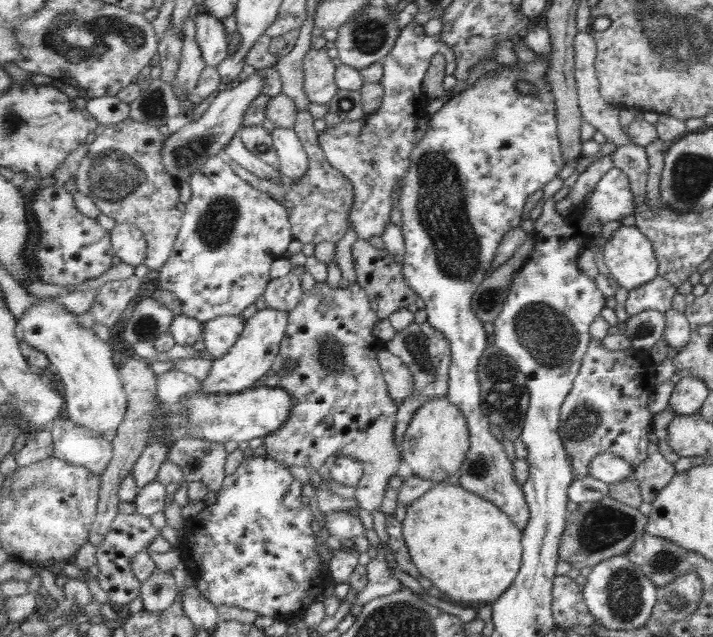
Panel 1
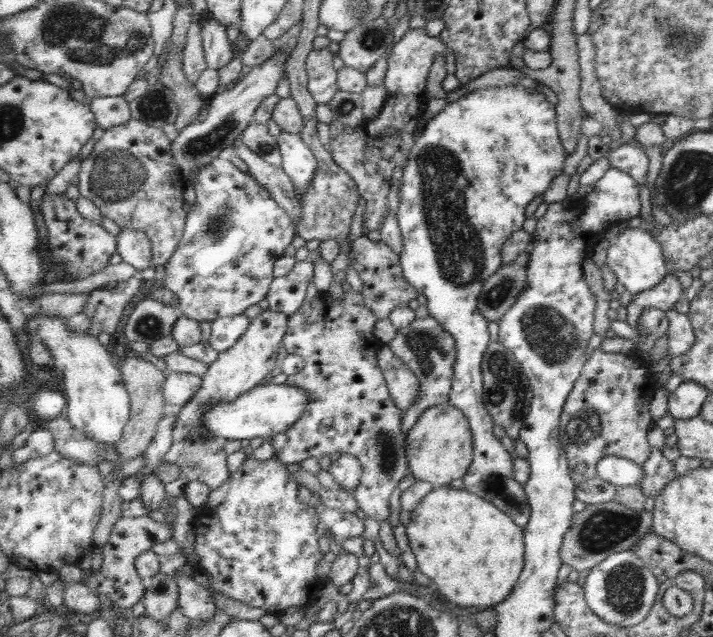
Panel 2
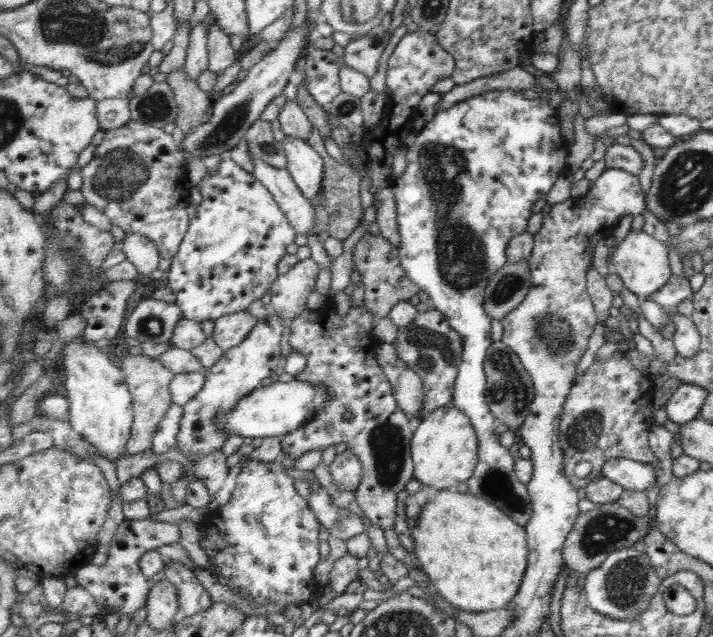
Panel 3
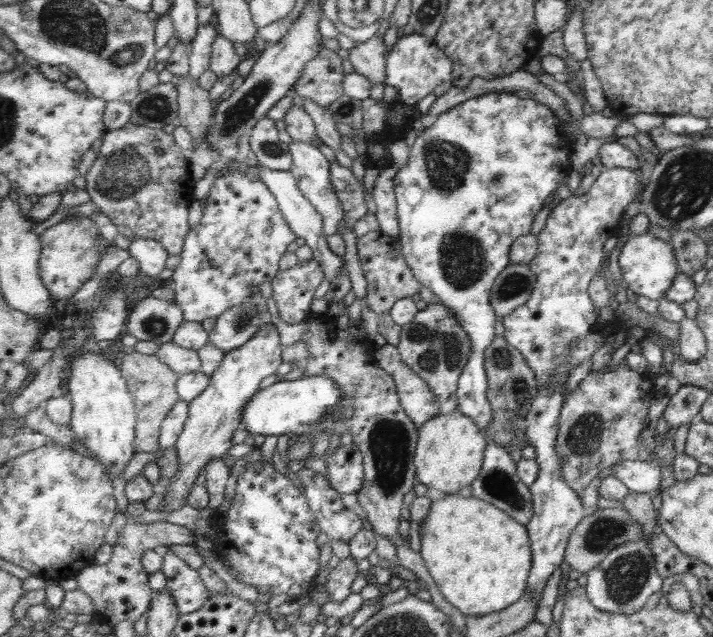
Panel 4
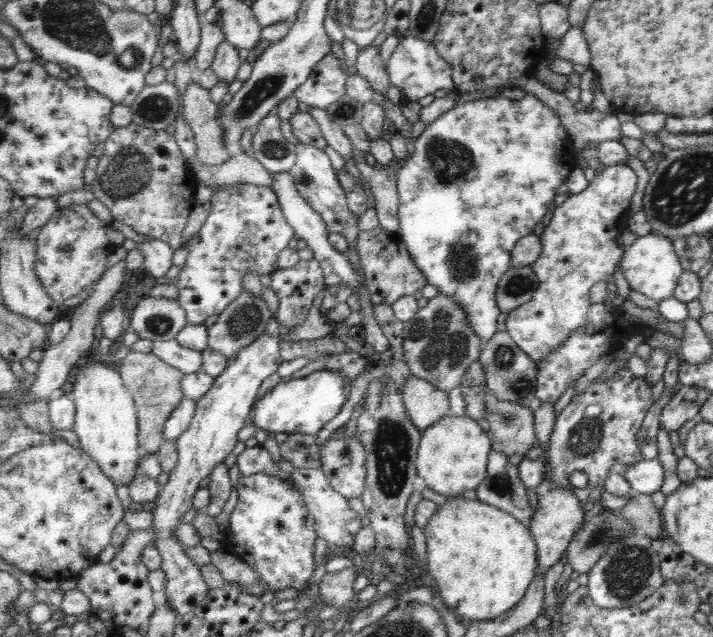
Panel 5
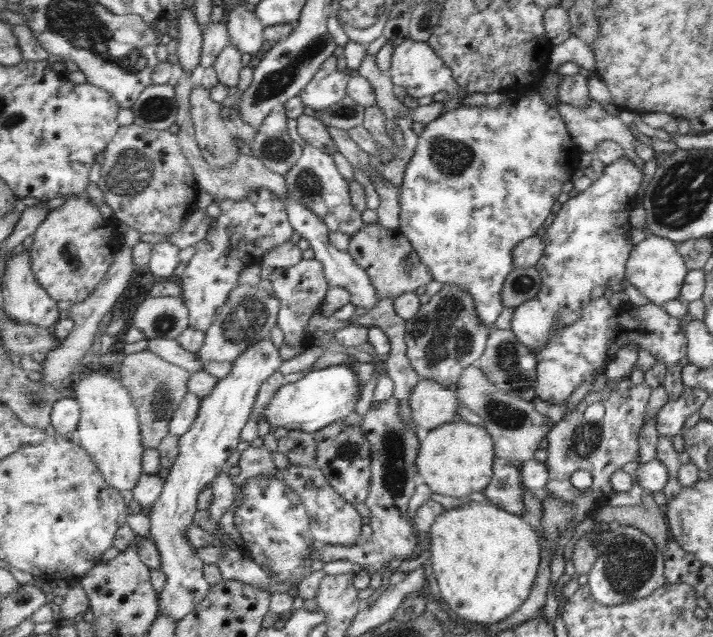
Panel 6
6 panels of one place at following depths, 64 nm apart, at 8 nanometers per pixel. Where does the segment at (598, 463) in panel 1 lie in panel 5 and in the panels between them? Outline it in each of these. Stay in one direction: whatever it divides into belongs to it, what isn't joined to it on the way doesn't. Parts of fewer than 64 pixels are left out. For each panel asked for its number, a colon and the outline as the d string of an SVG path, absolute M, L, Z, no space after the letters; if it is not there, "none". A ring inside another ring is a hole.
2: M603 456L595 464L597 478L613 486L639 486L643 480L643 470L633 460L623 460L617 456Z
3: M611 458L601 466L603 478L623 486L625 490L649 490L655 484L657 472L651 470L649 464L639 464L635 460Z
4: M657 456L647 462L637 460L625 460L611 466L611 476L615 476L619 482L623 482L631 492L649 494L655 492L661 484L661 466L657 464Z
5: M641 460L637 464L629 464L627 470L623 472L623 478L627 480L629 488L635 494L653 494L661 490L663 484L663 466L661 462L655 460Z

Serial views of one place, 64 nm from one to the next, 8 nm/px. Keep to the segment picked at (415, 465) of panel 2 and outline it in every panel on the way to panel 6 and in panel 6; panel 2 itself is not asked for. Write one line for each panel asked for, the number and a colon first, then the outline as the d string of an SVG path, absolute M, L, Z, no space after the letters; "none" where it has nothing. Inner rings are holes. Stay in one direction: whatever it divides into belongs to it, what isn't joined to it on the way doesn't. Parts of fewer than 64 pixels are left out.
3: M445 406L427 414L419 424L413 440L415 480L419 484L441 490L457 492L461 482L469 482L479 466L479 432L471 418L457 406Z
4: M449 408L419 428L415 466L419 482L427 488L435 488L443 494L457 494L461 488L473 486L473 482L481 478L485 458L487 436L481 432L479 424L471 416L465 416L459 408Z
5: M447 416L437 424L431 424L421 438L417 472L425 480L427 488L443 494L445 498L461 498L465 490L477 490L489 474L491 452L493 452L493 438L477 424L473 418L461 416Z
6: M449 422L441 428L429 432L425 440L421 440L421 452L417 460L417 472L429 484L433 494L455 496L459 500L467 500L471 492L485 492L491 480L495 478L495 438L483 426L469 422Z

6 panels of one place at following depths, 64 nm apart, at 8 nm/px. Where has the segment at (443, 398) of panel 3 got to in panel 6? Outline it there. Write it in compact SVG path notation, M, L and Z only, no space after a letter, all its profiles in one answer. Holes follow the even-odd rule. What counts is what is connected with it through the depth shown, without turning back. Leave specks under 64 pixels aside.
M445 284L443 290L431 296L417 316L407 322L407 362L413 364L423 380L449 388L449 384L459 384L463 372L485 354L491 332L491 326L487 326L477 314L473 294L459 284Z

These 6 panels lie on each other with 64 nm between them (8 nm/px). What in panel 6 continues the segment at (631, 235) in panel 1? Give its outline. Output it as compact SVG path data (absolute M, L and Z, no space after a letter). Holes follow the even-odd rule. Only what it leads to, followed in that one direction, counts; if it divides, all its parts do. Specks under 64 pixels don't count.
M647 234L645 240L633 246L625 262L625 280L631 286L635 286L647 300L651 300L651 304L657 304L657 306L663 306L667 300L679 298L679 288L687 272L689 270L685 268L679 252L675 250L675 244L651 234Z

